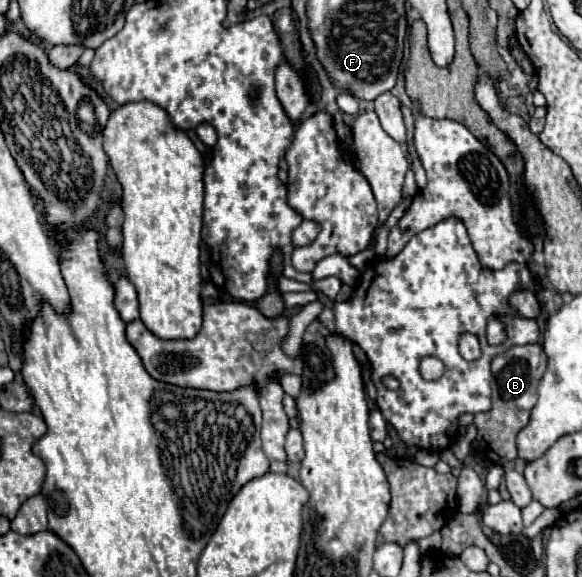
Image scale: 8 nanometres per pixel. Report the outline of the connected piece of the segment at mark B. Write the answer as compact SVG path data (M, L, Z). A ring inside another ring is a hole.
M539 343L535 345L513 345L505 353L493 357L491 373L493 373L493 407L487 413L475 415L477 427L477 445L485 451L485 455L497 463L507 465L515 461L517 433L529 423L531 409L537 403L537 387L545 375L547 357Z

